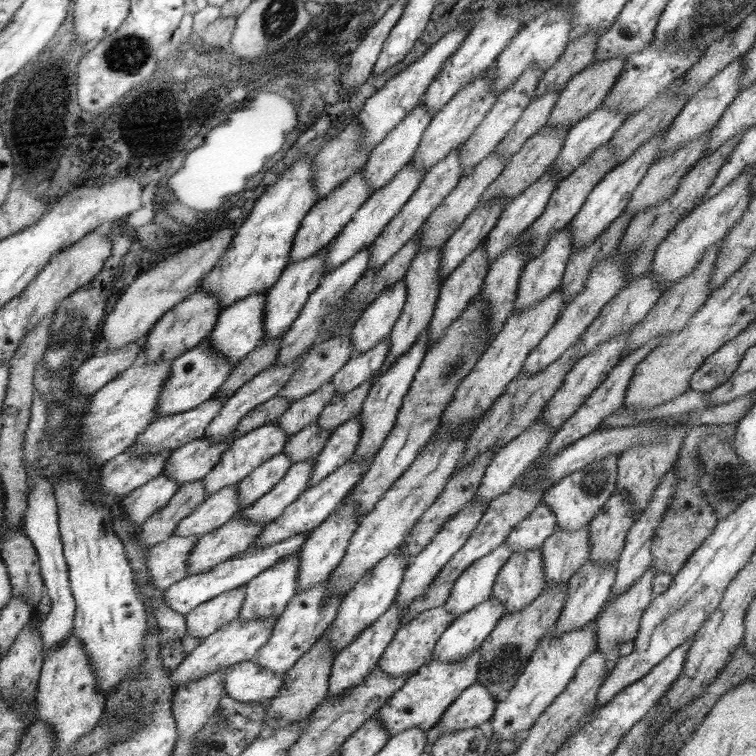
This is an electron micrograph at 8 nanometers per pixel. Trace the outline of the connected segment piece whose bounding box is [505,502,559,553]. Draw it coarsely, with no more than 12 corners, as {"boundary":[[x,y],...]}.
{"boundary":[[542,502],[514,526],[505,543],[513,553],[542,548],[558,528]]}

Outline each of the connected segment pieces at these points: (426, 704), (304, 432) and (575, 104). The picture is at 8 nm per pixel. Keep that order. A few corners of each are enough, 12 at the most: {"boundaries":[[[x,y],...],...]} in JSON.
{"boundaries":[[[482,653],[432,658],[375,714],[389,736],[442,722]],[[309,424],[287,440],[290,463],[321,455],[331,431]],[[626,56],[594,61],[559,92],[546,125],[570,128],[602,106]]]}

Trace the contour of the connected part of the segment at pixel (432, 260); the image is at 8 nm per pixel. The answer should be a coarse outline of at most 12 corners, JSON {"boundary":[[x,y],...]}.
{"boundary":[[442,247],[418,252],[403,278],[407,302],[374,383],[418,342],[433,317]]}

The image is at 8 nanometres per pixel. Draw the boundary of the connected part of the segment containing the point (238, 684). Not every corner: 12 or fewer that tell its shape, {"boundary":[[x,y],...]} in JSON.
{"boundary":[[254,660],[225,670],[225,694],[268,703],[284,677]]}

